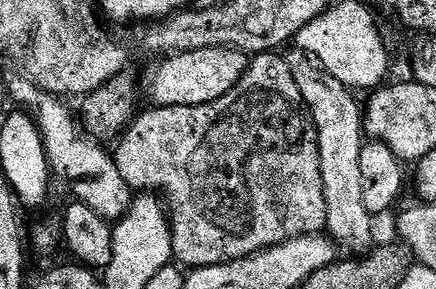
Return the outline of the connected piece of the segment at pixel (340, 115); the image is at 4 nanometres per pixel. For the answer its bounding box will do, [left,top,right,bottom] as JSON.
[286,49,374,252]

